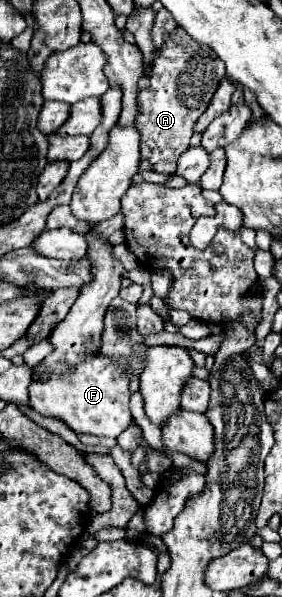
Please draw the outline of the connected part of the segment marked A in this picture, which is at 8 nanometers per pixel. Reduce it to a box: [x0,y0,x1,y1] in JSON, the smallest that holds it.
[135,27,223,175]

